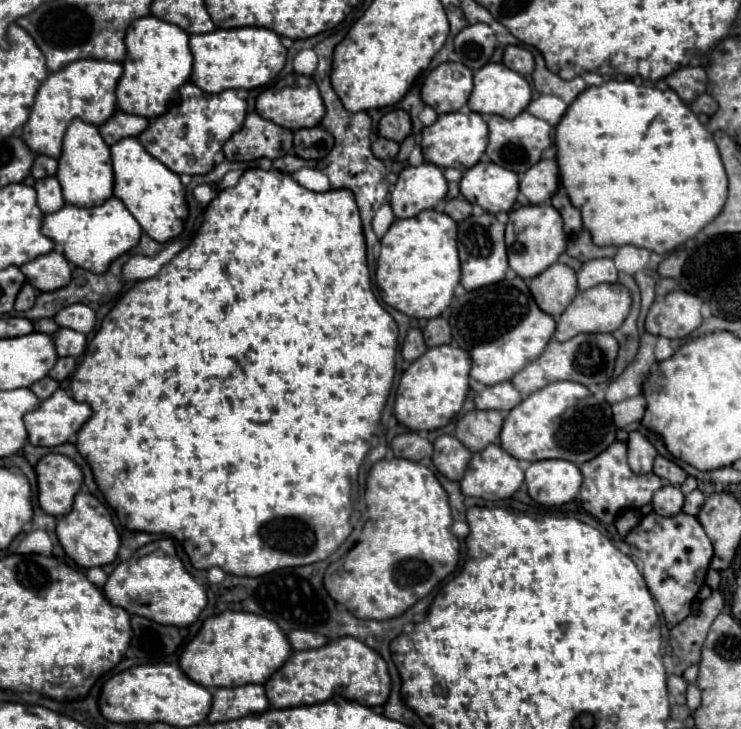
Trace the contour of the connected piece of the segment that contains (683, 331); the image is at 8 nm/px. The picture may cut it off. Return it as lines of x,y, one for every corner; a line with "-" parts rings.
683,290
669,292
649,308
645,330
655,336
683,338
701,324
701,302

